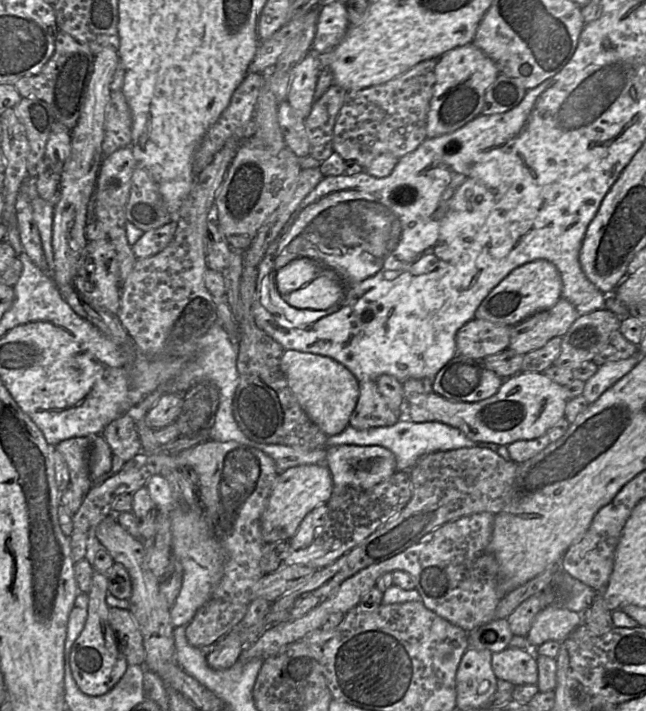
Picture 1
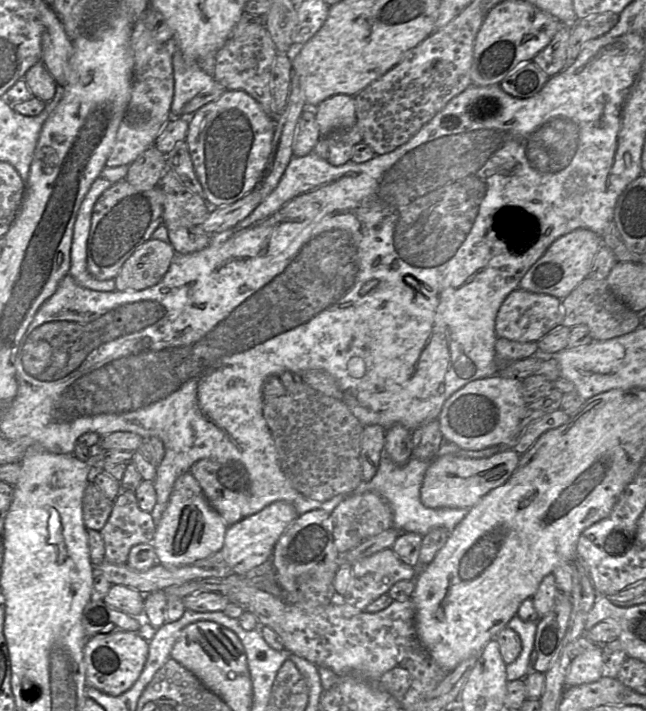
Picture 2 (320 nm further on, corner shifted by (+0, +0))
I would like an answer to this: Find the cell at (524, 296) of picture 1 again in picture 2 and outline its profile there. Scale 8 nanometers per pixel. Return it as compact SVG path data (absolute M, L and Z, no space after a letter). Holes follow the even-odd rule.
M586 228L575 229L557 238L529 268L520 280L518 288L532 293L548 294L560 300L564 299L588 277L602 244L602 237Z

